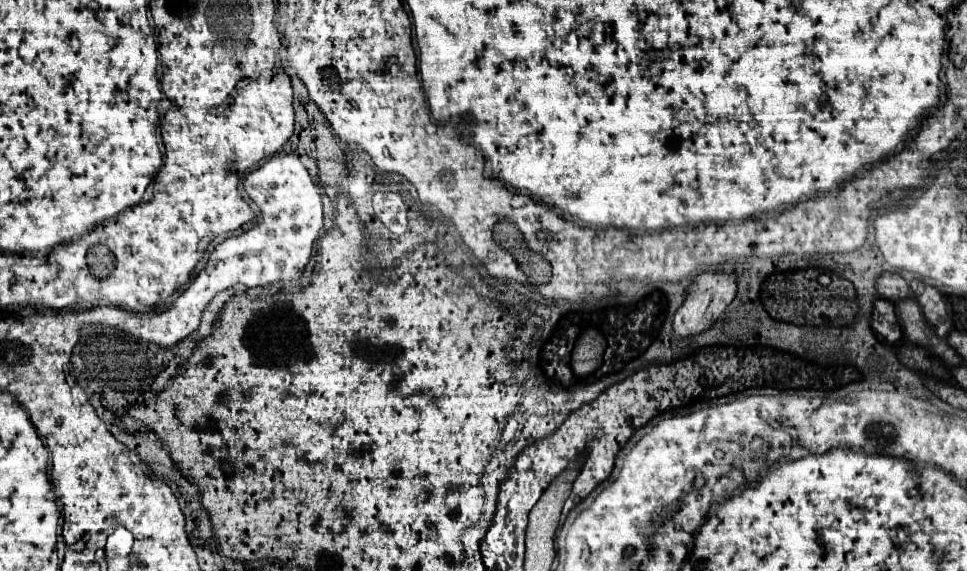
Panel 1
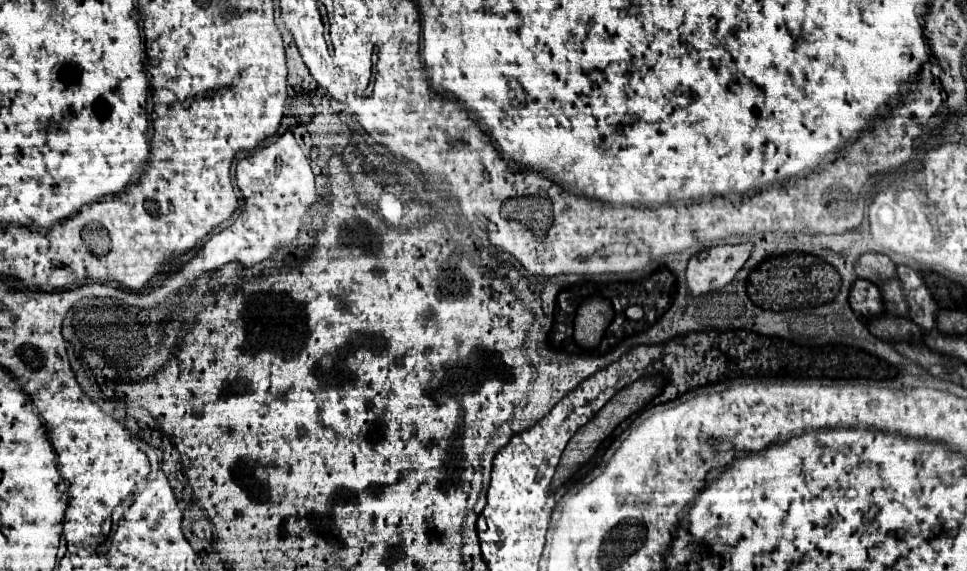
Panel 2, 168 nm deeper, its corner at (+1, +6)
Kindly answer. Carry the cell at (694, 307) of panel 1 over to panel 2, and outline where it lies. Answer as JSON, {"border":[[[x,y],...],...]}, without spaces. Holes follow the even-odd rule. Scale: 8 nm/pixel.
{"border":[[[752,242],[716,246],[696,252],[686,270],[688,290],[692,296],[706,294],[718,286],[726,286],[734,280],[736,272],[744,266],[752,252]]]}

